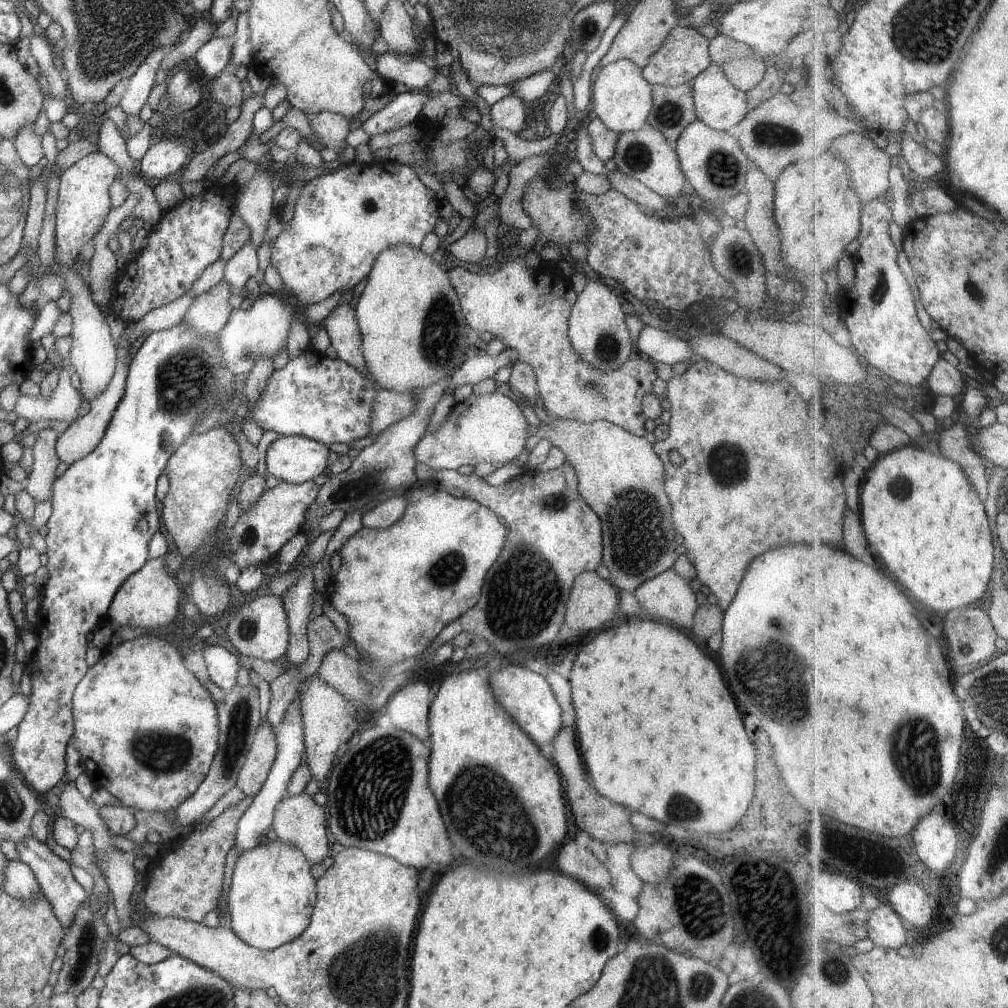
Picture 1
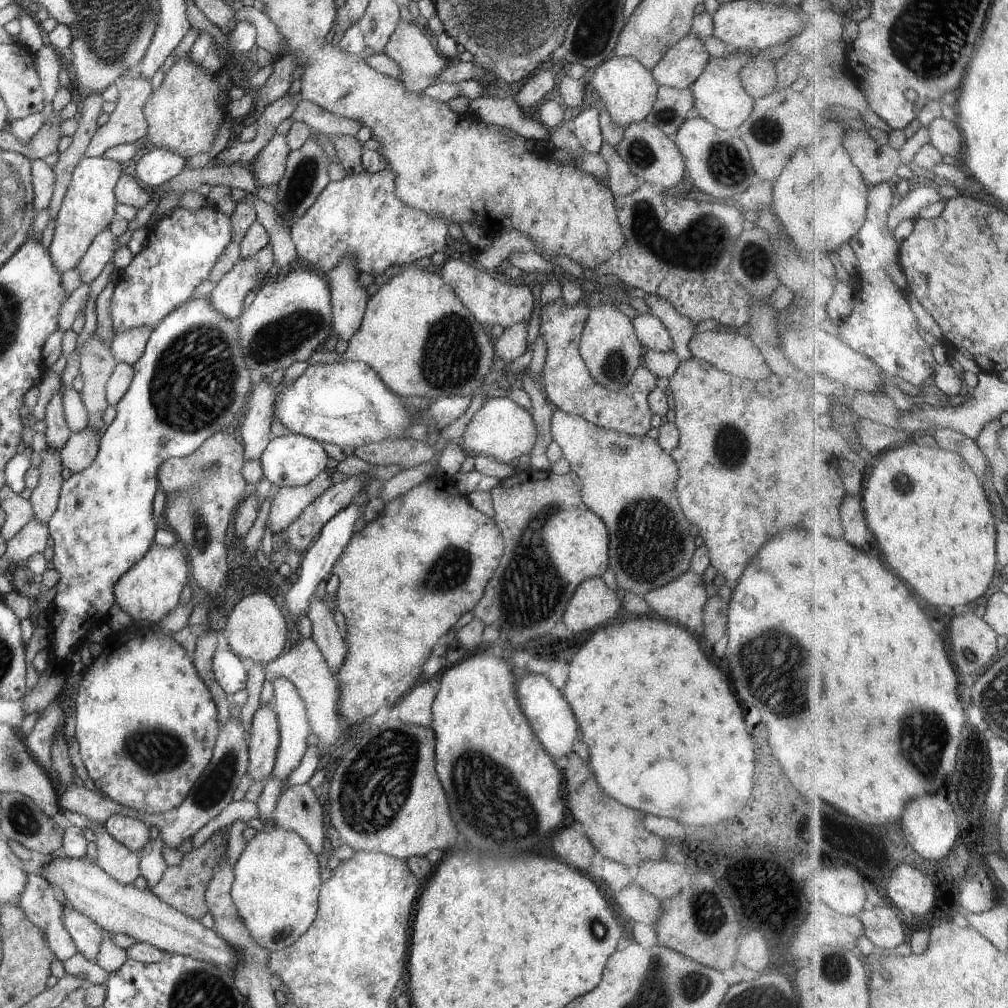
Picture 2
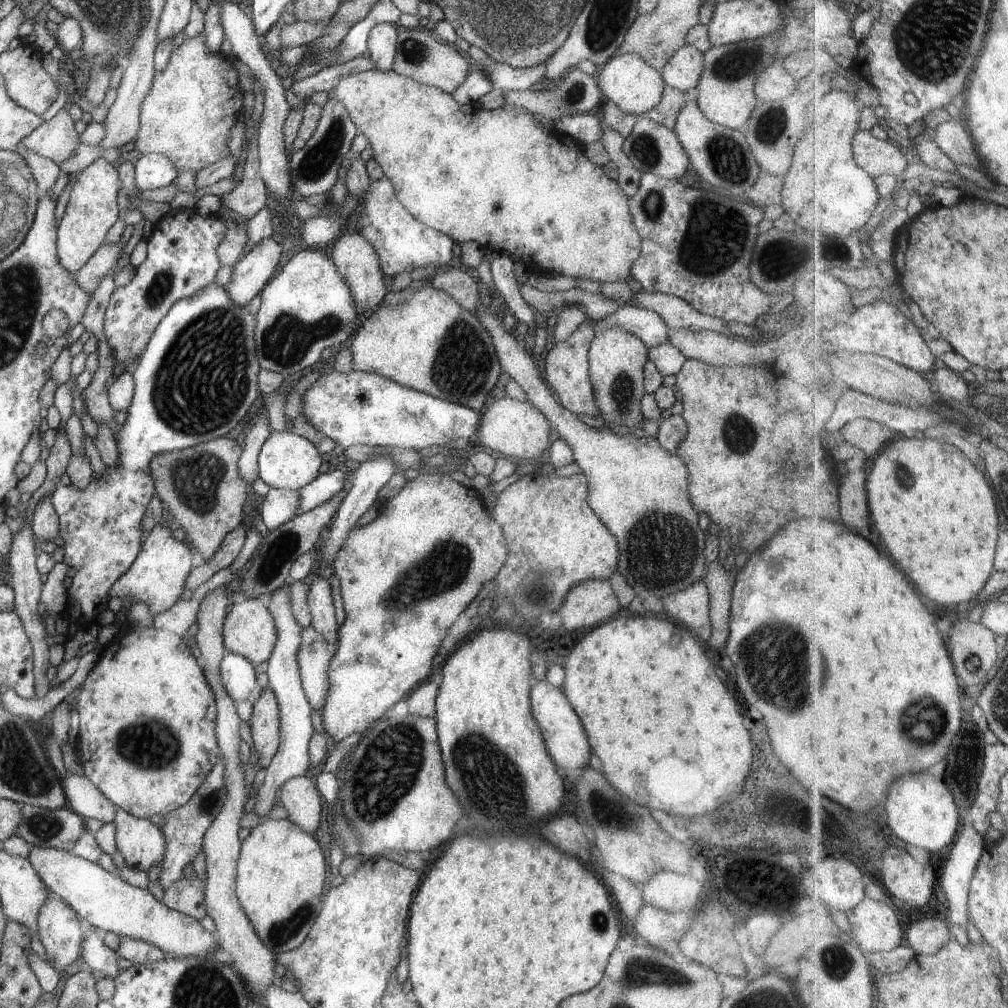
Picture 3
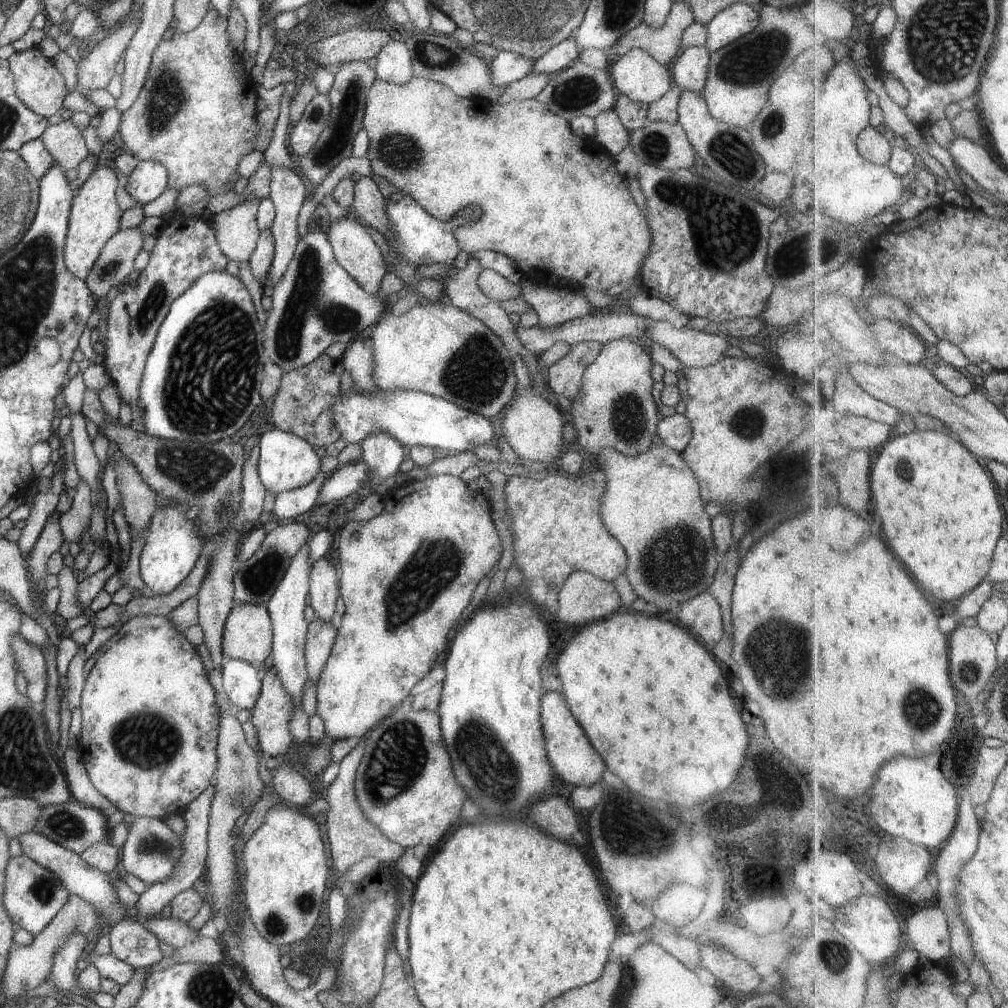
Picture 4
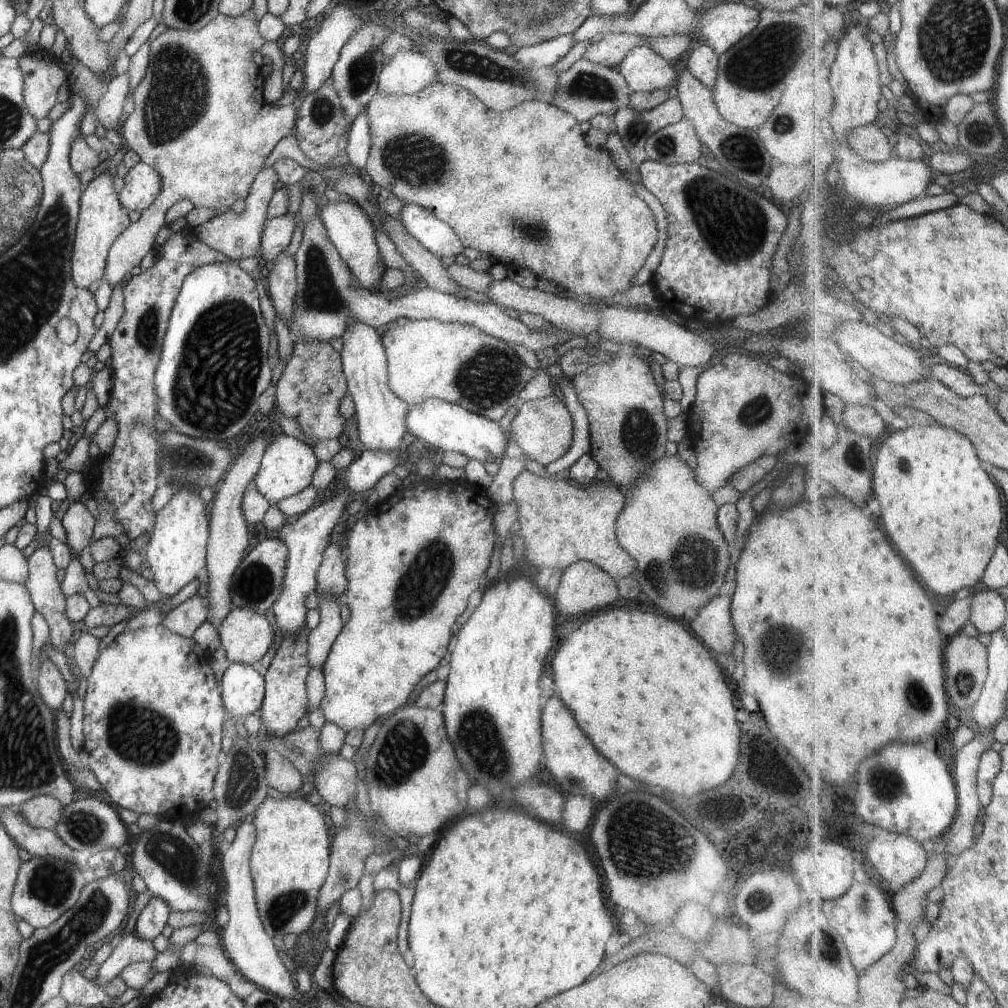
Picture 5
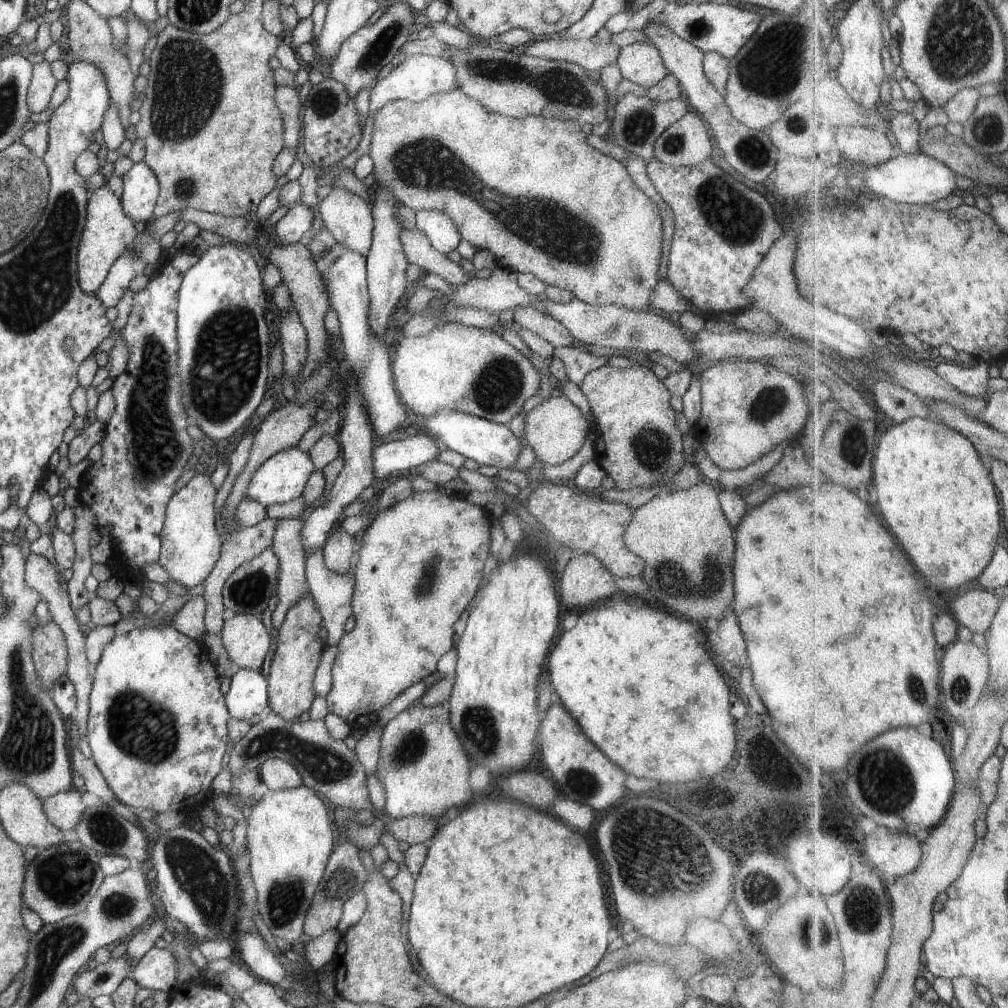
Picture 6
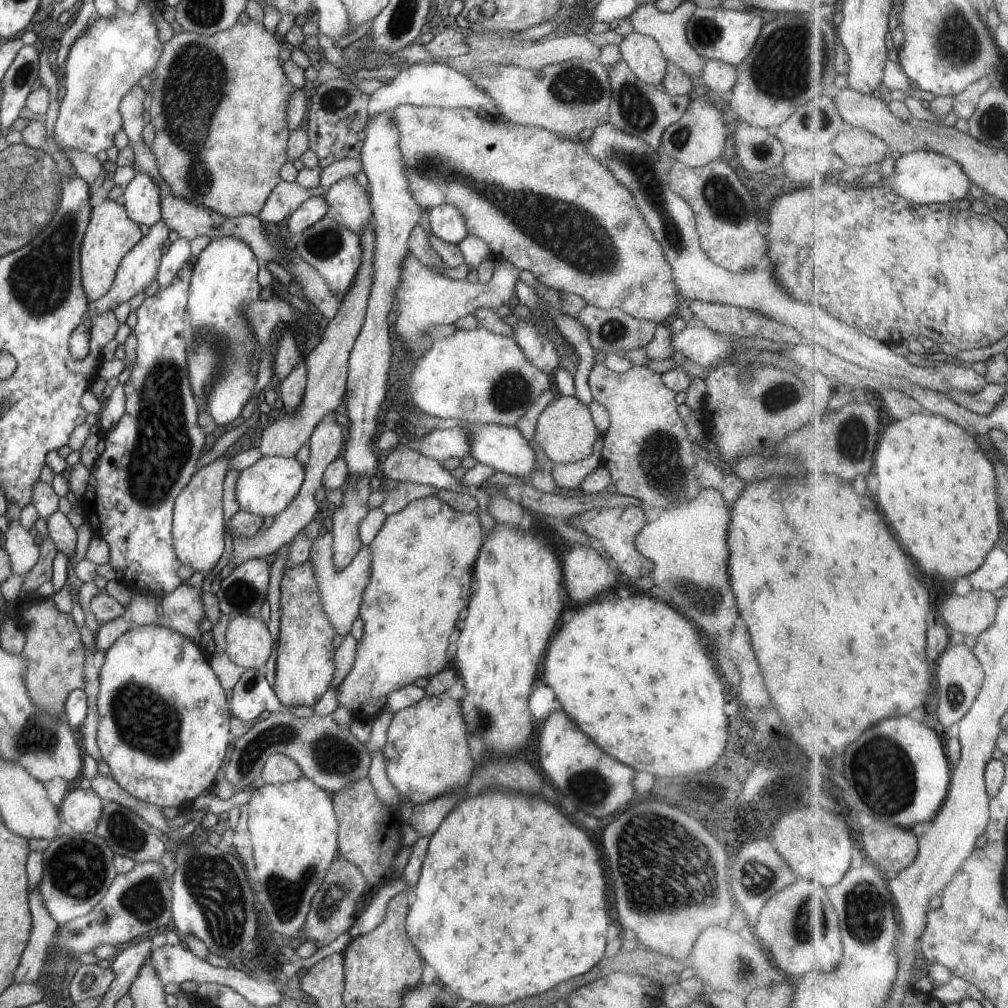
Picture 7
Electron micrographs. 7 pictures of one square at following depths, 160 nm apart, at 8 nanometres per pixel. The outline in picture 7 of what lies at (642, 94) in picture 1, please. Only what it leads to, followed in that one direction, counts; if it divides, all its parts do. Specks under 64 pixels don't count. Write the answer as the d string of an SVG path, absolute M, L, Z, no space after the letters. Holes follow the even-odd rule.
M632 31L623 38L618 48L622 61L633 72L633 78L647 86L660 85L667 62L653 38Z

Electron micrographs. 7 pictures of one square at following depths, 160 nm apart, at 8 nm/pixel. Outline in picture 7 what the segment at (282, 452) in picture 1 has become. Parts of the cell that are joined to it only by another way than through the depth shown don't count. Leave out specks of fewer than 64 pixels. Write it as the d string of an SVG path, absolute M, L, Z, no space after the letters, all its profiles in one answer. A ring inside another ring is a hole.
M265 456L242 469L235 484L235 502L240 510L256 516L275 517L287 508L287 504L298 494L304 480L304 466L293 456Z

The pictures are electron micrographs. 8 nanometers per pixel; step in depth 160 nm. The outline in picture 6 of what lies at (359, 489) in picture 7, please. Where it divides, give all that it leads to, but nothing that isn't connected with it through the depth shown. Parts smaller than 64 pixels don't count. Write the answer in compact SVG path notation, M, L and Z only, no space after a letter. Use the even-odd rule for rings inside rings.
M341 528L329 534L322 550L323 566L333 574L345 574L353 567L356 536L349 536Z

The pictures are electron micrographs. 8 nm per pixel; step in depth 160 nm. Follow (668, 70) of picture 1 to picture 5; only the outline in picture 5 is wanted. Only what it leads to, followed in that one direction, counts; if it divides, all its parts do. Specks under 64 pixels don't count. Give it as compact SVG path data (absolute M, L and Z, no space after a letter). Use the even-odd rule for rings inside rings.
M702 41L692 46L692 52L687 58L685 70L705 88L711 90L715 84L715 70L717 69L716 53Z

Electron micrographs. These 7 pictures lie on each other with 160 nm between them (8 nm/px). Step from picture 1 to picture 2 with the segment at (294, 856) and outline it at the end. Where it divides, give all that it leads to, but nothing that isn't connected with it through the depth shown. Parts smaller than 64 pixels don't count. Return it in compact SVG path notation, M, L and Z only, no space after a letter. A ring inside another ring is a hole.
M273 825L268 830L256 831L245 843L245 847L234 863L234 879L230 886L230 897L237 907L238 917L243 921L255 944L270 952L281 950L295 942L311 924L318 907L318 892L321 878L319 856L311 852L309 846L297 833Z

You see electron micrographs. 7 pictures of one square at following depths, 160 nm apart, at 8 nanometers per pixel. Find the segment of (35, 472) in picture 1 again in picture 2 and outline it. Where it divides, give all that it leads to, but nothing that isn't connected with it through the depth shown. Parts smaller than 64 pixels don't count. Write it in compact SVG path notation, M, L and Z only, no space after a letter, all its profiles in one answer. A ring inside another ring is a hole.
M47 447L40 454L42 462L37 467L40 472L38 481L31 489L28 500L34 514L33 518L47 525L58 501L60 484L62 483L60 475L62 464L57 451L51 451Z

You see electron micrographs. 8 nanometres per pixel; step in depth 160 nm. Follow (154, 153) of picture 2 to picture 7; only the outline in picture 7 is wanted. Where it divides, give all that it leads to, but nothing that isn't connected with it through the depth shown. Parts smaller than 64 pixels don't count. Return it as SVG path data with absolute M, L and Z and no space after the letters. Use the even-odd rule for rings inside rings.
M137 172L120 199L121 205L130 221L151 227L160 220L159 186L143 172Z

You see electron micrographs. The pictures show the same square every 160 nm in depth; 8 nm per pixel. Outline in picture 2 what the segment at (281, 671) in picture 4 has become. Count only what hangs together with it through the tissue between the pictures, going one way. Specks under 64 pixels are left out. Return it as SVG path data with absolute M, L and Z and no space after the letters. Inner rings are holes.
M277 677L271 681L273 694L270 706L277 717L279 744L276 750L276 757L273 768L268 774L269 779L275 779L285 784L286 778L294 771L299 764L305 749L307 748L307 736L310 734L310 726L306 716L305 703L299 696L295 685L285 677Z

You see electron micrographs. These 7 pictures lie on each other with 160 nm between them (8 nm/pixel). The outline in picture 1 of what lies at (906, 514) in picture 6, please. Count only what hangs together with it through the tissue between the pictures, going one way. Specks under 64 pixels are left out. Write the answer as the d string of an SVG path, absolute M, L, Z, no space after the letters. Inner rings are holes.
M914 445L882 455L874 462L873 470L869 470L861 506L864 531L871 546L879 552L889 572L922 604L944 614L954 608L972 606L987 594L995 562L993 536L981 496L959 463Z

